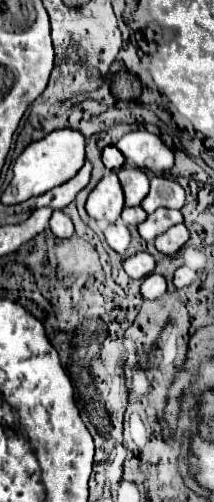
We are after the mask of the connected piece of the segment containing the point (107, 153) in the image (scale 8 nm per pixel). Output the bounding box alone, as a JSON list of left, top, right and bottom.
[102,146,124,170]

